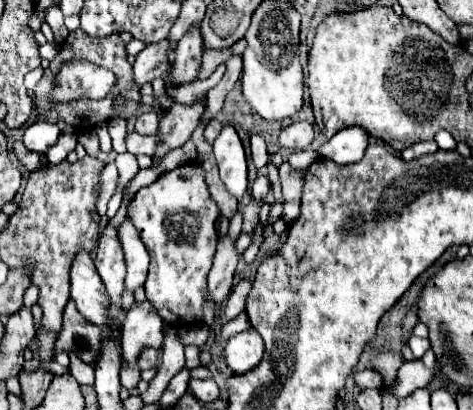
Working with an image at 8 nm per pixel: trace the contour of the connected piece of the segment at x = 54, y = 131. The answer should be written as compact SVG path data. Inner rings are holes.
M37 121L33 125L29 125L25 129L23 135L23 143L29 151L37 151L37 153L45 153L45 149L49 149L57 137L59 137L59 127L55 123L47 123L47 121Z

